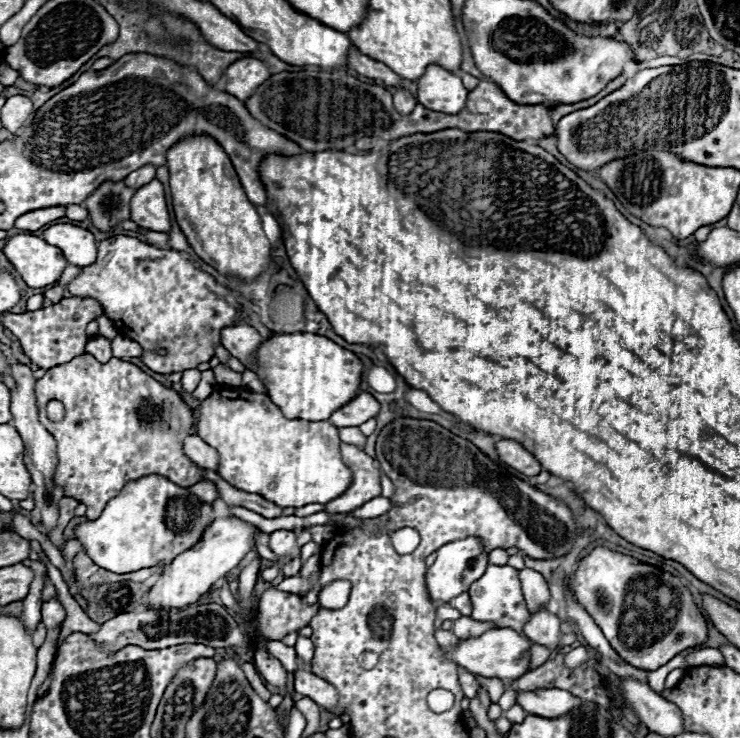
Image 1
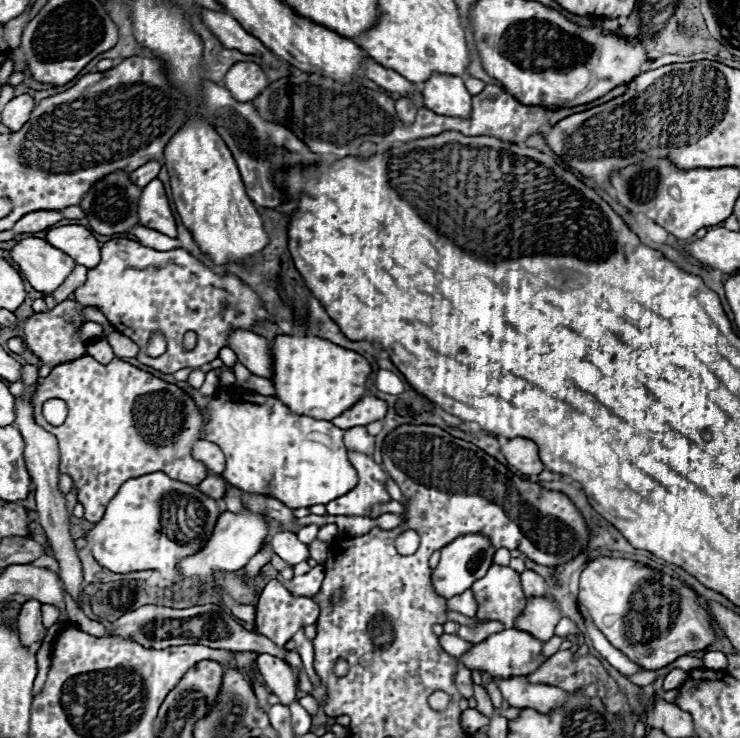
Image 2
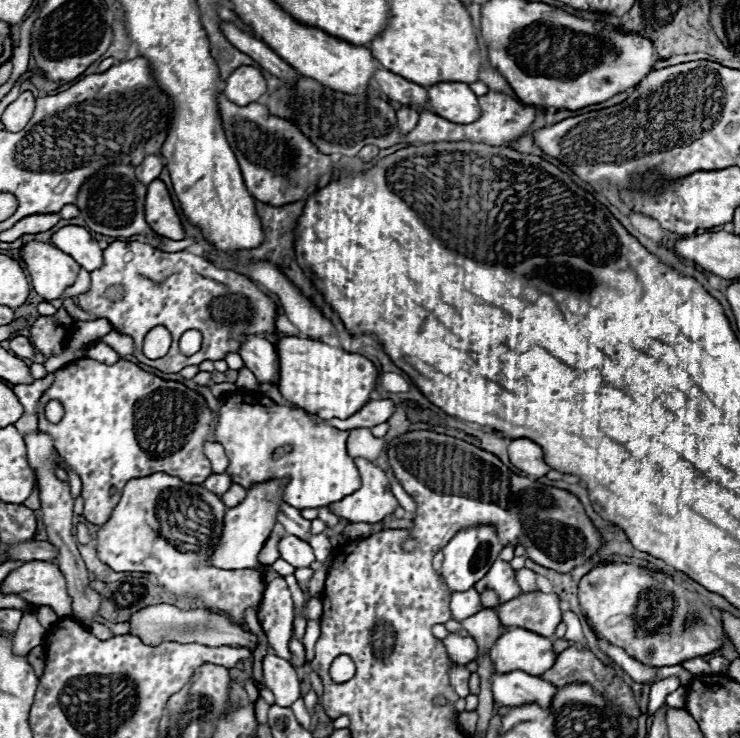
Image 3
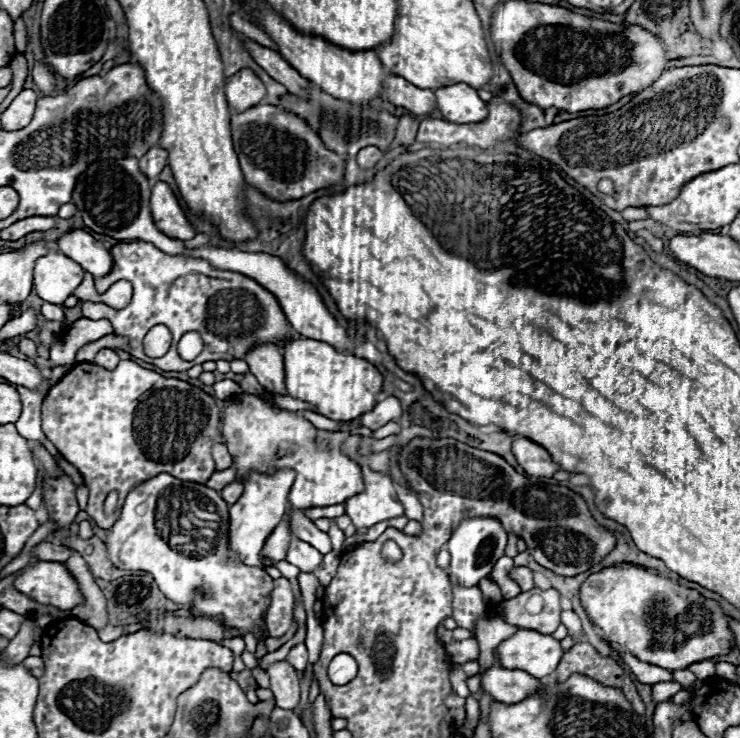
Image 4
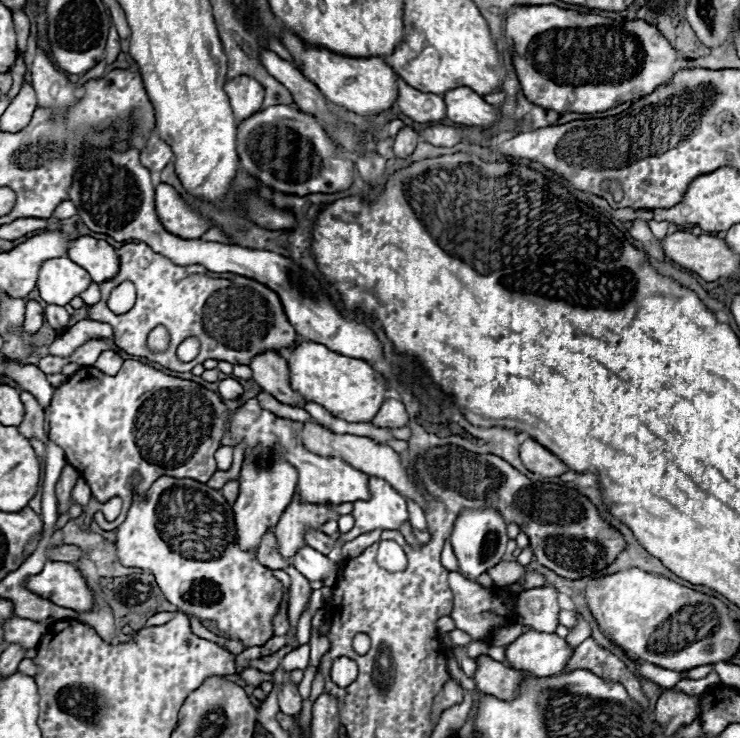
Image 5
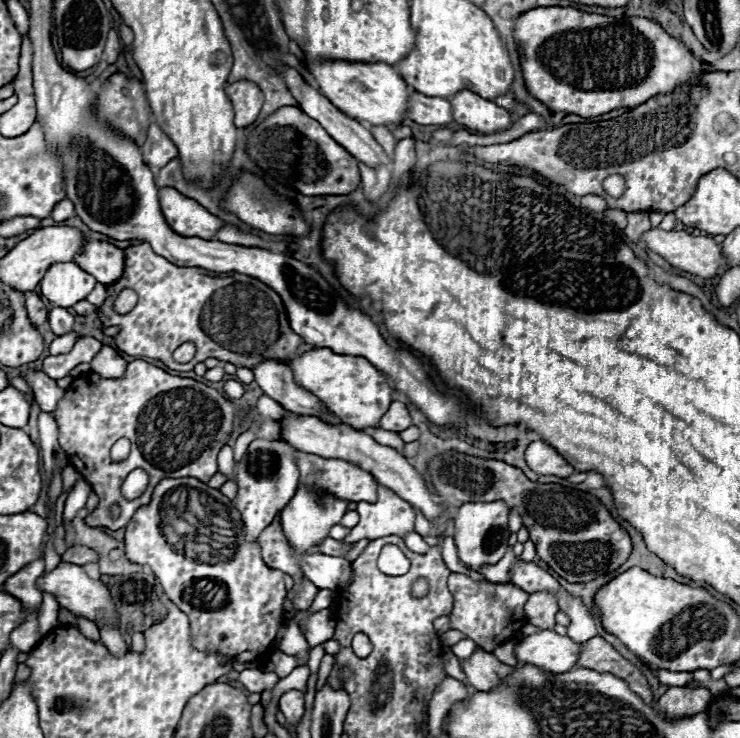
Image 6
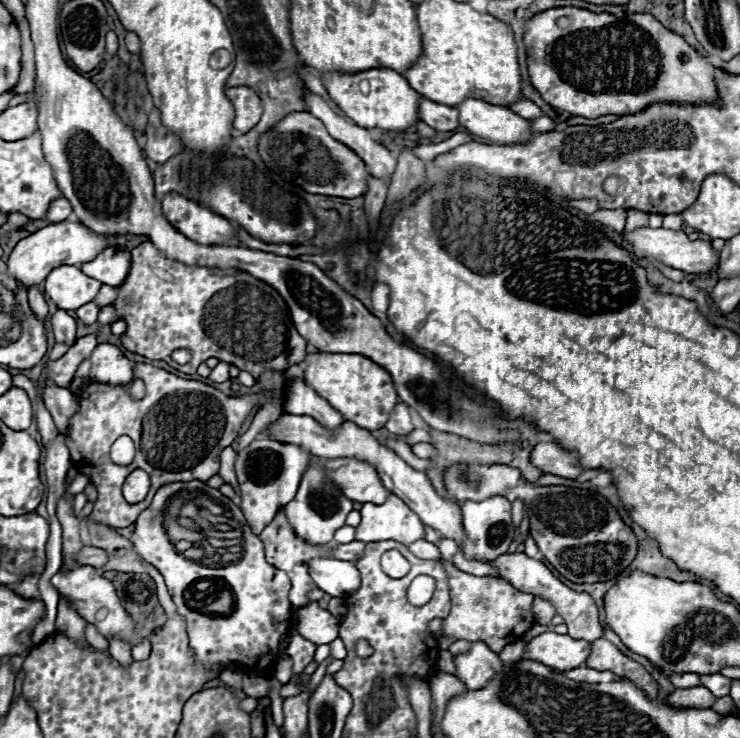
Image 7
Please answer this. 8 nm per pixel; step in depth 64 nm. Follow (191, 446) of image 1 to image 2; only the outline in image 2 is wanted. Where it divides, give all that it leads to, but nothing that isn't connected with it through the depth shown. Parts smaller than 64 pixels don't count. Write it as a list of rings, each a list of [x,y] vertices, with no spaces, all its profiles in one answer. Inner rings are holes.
[[[198,440],[194,444],[194,458],[202,460],[212,474],[222,474],[226,466],[226,458],[220,450],[220,446],[208,442],[208,440]]]

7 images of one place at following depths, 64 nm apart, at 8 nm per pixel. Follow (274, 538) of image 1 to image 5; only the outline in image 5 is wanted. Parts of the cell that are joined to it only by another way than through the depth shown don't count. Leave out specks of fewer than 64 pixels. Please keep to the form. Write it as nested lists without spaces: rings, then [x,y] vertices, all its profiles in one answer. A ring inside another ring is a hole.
[[[310,546],[300,548],[298,554],[292,558],[292,564],[310,582],[324,582],[328,576],[332,576],[336,580],[340,574],[340,568],[342,568],[342,562],[332,562],[332,560],[328,560],[328,556],[316,552]]]

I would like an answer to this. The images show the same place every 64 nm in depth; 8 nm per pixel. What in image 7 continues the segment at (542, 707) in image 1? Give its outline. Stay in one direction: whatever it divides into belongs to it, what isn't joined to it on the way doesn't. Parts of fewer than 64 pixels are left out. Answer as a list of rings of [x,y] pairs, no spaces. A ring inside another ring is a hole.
[[[482,640],[472,642],[472,646],[454,656],[454,664],[456,664],[456,676],[470,688],[470,690],[478,690],[484,688],[488,684],[488,680],[502,670],[502,662],[498,658],[496,652],[492,652]]]

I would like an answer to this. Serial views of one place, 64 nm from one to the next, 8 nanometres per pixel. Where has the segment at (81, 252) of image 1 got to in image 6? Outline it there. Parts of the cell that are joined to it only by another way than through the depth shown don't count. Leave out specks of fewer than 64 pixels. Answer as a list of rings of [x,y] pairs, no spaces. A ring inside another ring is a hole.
[[[90,240],[84,248],[86,252],[82,256],[76,256],[76,264],[94,276],[100,284],[114,284],[122,278],[124,274],[124,260],[126,254],[124,250],[108,244],[108,242],[96,242]]]

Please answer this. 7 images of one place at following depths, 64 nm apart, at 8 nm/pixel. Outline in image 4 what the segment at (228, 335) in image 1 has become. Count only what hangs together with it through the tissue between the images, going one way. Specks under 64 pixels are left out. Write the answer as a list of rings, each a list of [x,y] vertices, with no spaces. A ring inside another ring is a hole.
[[[258,344],[254,352],[248,352],[246,362],[256,380],[276,396],[288,396],[286,392],[286,374],[284,374],[284,356],[274,344]]]

